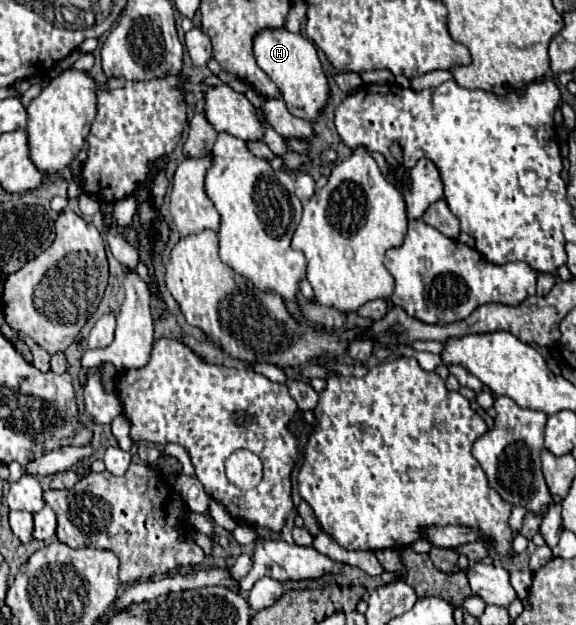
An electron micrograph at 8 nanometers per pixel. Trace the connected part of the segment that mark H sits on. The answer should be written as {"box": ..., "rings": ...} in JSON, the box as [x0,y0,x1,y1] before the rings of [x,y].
{"box":[254,28,330,122],"rings":[[[286,28],[262,30],[254,38],[254,56],[256,56],[258,66],[280,88],[282,100],[286,102],[288,110],[302,120],[316,122],[330,98],[330,86],[328,86],[328,78],[322,70],[322,64],[318,60],[314,44],[306,36],[292,34]]]}

